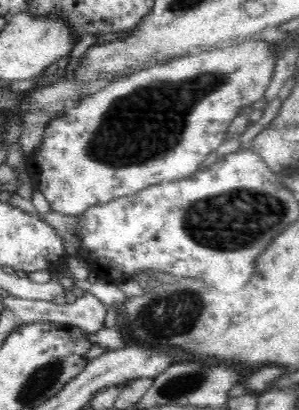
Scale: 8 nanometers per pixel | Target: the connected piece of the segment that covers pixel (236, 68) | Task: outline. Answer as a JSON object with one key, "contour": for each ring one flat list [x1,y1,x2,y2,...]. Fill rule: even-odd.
{"contour":[[251,37,243,42,236,42,235,45,225,46,223,49,189,53,179,58,173,58,167,63,145,67,139,72,119,78,119,81,107,84,98,92,85,96,77,105,67,106,61,116,49,121,46,125,37,153,33,153,35,165,39,167,39,173,41,173,39,175,39,185,34,189,45,196,52,211,63,213,63,215,79,216,95,205,104,205,106,202,138,193,153,185,193,176,201,166,213,158,217,147,226,140,227,127,231,125,231,121,237,115,246,112,252,103,263,99,263,95,265,95,265,91,267,91,267,87,271,83,271,77,273,77,276,59,277,53,273,50,271,43,259,41,257,37]]}

